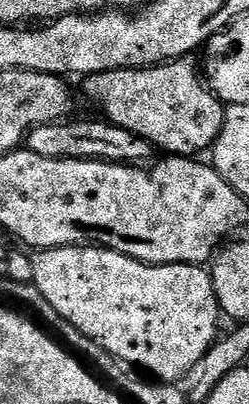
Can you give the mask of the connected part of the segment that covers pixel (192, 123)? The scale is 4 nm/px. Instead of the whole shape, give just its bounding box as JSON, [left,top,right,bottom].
[84,58,226,157]

